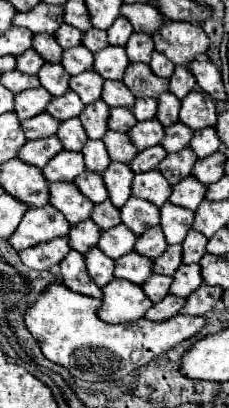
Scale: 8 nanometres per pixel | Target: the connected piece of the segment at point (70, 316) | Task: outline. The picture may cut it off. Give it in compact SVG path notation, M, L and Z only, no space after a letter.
M53 282L25 312L25 326L39 342L43 356L85 382L107 382L109 378L119 380L131 370L151 362L155 356L171 350L175 344L193 338L205 324L199 316L183 314L165 322L141 318L129 324L105 324L97 318L97 306L101 306L97 298L77 294L67 286Z

